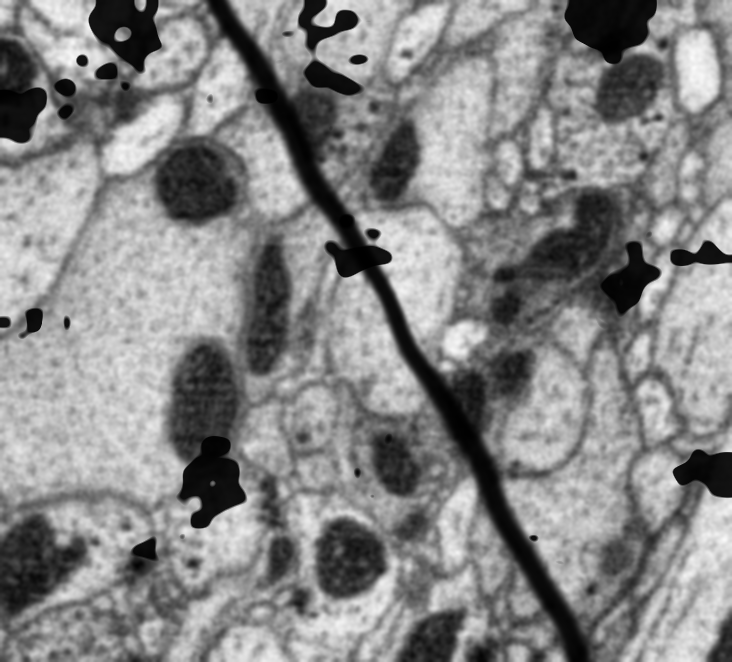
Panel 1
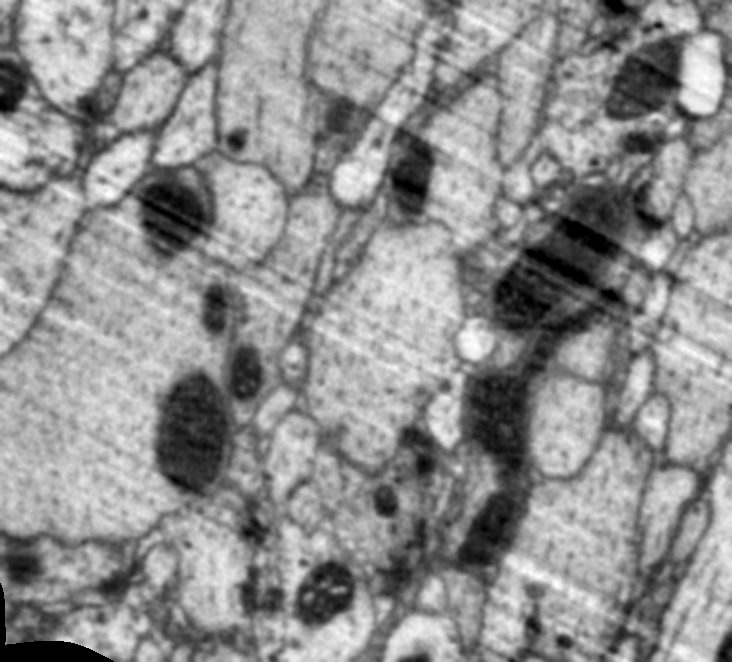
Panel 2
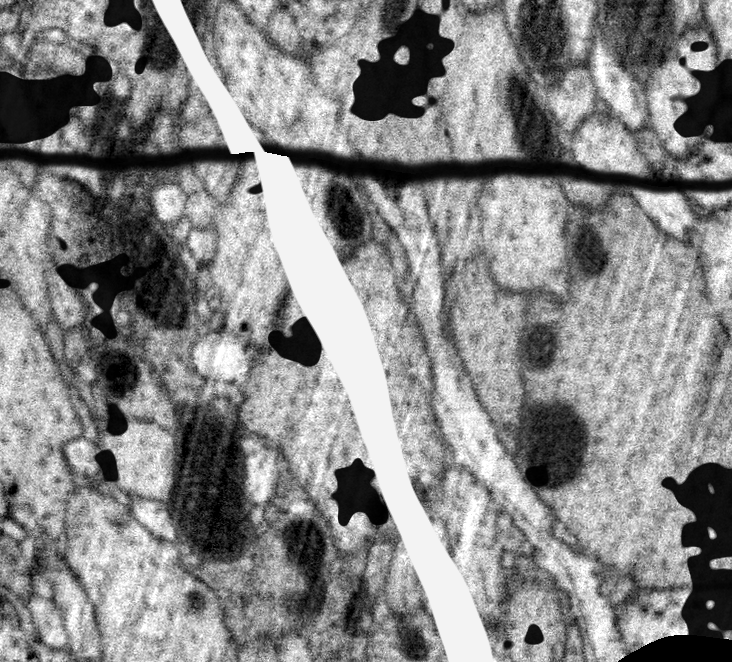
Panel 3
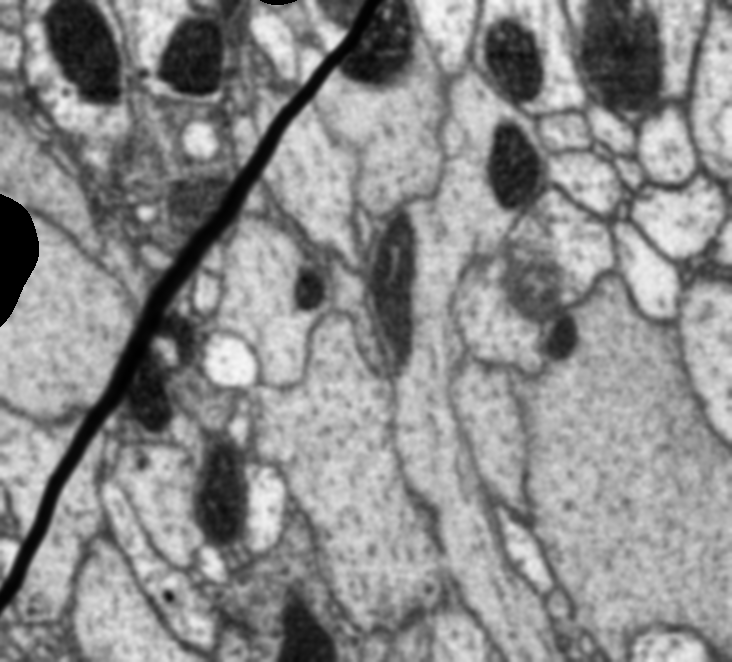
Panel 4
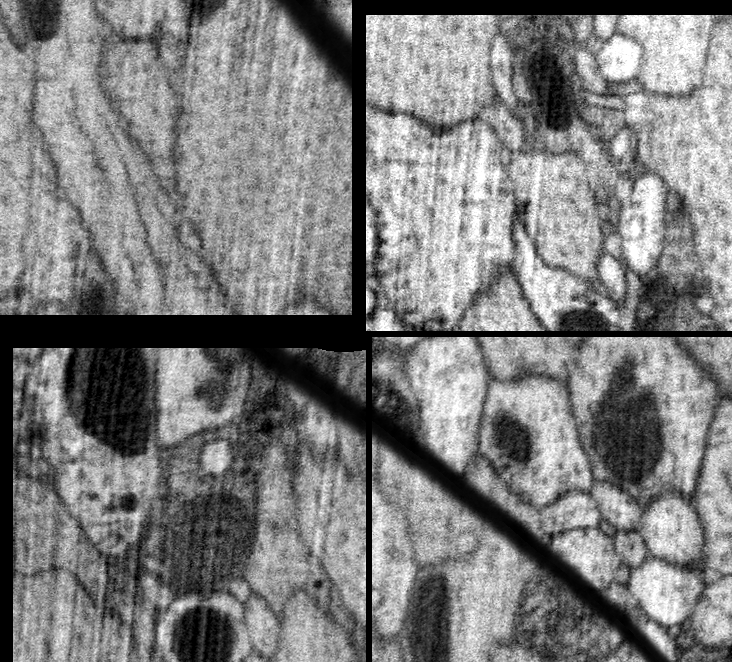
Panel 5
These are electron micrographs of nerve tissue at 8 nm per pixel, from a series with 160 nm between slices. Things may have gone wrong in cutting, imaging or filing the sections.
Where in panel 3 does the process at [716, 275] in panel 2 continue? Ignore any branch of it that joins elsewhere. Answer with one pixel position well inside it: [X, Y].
[10, 408]

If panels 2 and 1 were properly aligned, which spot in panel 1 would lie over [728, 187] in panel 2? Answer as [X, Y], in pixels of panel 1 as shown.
[723, 190]

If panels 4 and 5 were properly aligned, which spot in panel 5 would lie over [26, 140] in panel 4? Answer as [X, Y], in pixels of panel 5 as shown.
[34, 472]

